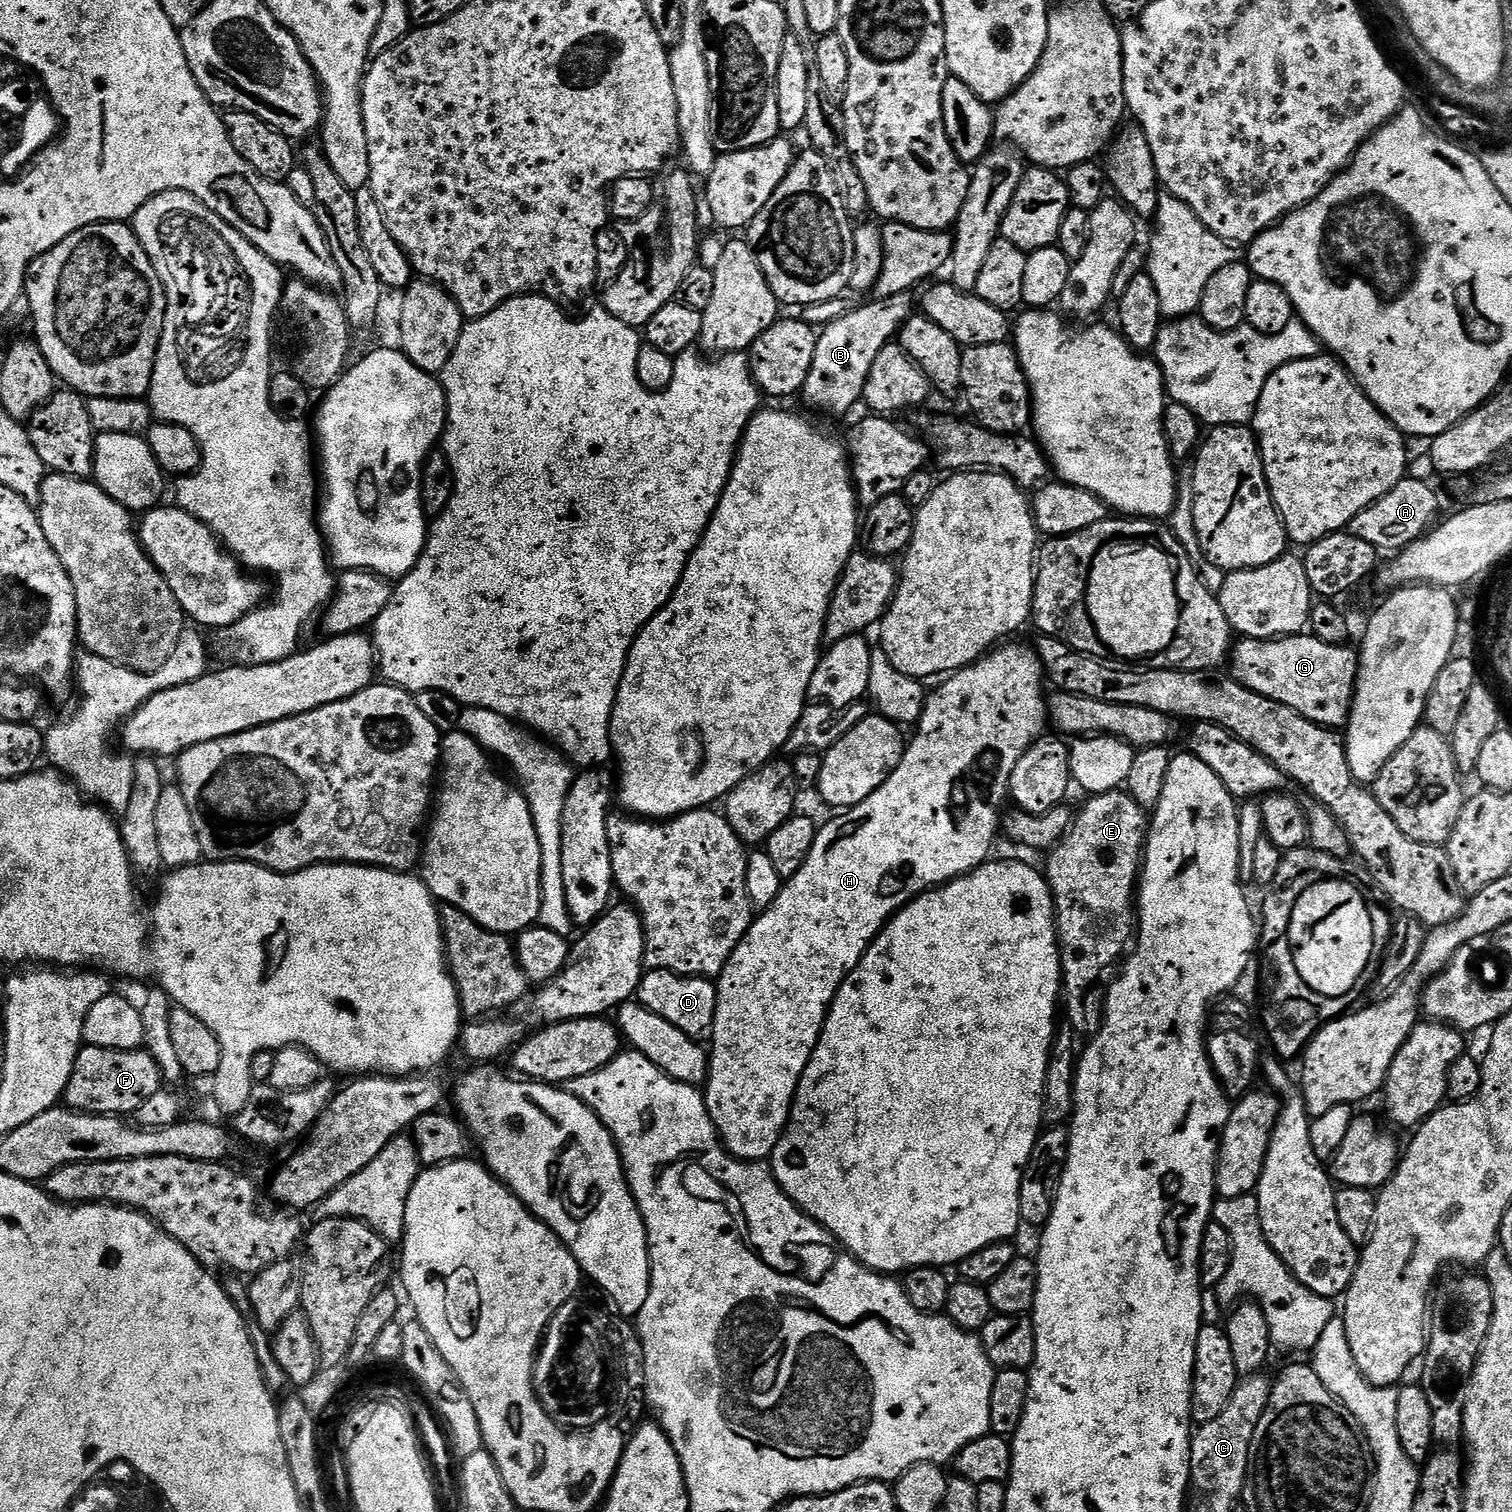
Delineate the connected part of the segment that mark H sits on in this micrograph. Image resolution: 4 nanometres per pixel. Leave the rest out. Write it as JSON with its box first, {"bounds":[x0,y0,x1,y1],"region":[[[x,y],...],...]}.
{"bounds":[703,643,1050,1162],"region":[[[1005,643],[995,650],[989,651],[987,655],[971,664],[969,668],[961,668],[960,671],[951,673],[943,681],[944,685],[936,693],[929,695],[924,702],[924,709],[920,715],[920,723],[915,725],[916,737],[907,741],[902,762],[858,806],[841,811],[828,825],[821,827],[816,834],[816,841],[798,874],[786,881],[784,888],[774,898],[770,907],[763,909],[753,919],[748,933],[742,938],[742,942],[730,954],[722,974],[718,977],[716,984],[716,1017],[710,1037],[710,1051],[708,1054],[708,1079],[703,1085],[704,1105],[714,1122],[720,1139],[724,1141],[730,1155],[737,1160],[749,1162],[764,1162],[772,1155],[772,1151],[778,1146],[782,1138],[784,1128],[788,1124],[788,1116],[792,1112],[792,1103],[796,1097],[796,1087],[814,1054],[814,1046],[822,1034],[824,1020],[828,1017],[828,1008],[832,1000],[838,994],[842,982],[858,966],[860,959],[866,954],[866,950],[874,942],[885,924],[896,915],[900,909],[906,907],[914,898],[918,898],[923,892],[930,892],[941,884],[949,884],[951,880],[957,880],[959,876],[967,876],[980,864],[985,863],[993,855],[992,843],[996,840],[996,832],[1002,828],[1002,809],[1005,807],[1008,795],[1008,779],[1014,774],[1014,766],[1026,750],[1045,735],[1050,724],[1050,704],[1044,700],[1044,684],[1046,677],[1044,667],[1041,666],[1039,658],[1031,647],[1023,648],[1020,644]]]}

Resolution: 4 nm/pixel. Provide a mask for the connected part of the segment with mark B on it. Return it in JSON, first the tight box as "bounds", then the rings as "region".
{"bounds":[802,292,914,416],"region":[[[912,292],[894,294],[890,298],[872,298],[869,304],[853,307],[819,329],[814,366],[810,366],[810,378],[806,378],[802,393],[802,399],[814,411],[824,411],[828,416],[844,416],[856,403],[859,405],[863,401],[870,366],[874,366],[874,358],[882,354],[886,345],[897,339],[904,323],[914,314],[912,298]]]}

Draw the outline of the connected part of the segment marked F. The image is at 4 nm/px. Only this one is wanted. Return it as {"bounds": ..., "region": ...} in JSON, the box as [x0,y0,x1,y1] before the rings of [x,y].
{"bounds":[62,1047,162,1117],"region":[[[81,1047],[76,1055],[70,1082],[62,1097],[67,1107],[77,1112],[93,1112],[103,1116],[131,1117],[142,1102],[162,1091],[162,1077],[158,1062],[146,1050],[110,1050],[109,1048]]]}

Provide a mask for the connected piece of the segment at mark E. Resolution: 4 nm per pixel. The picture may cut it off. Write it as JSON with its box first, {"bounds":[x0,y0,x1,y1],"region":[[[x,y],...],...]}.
{"bounds":[1046,790,1150,1034],"region":[[[1117,790],[1114,792],[1103,792],[1097,796],[1089,795],[1088,800],[1081,806],[1080,812],[1075,813],[1072,827],[1060,839],[1059,844],[1047,853],[1048,868],[1046,867],[1046,879],[1052,888],[1052,899],[1056,902],[1056,935],[1060,945],[1060,979],[1062,981],[1062,1008],[1068,1011],[1067,1023],[1071,1025],[1077,1033],[1083,1034],[1088,1028],[1088,1016],[1097,1015],[1101,1007],[1101,997],[1096,997],[1092,993],[1092,984],[1096,984],[1112,967],[1115,969],[1121,963],[1122,957],[1129,951],[1130,945],[1134,940],[1134,933],[1138,927],[1138,881],[1140,879],[1140,869],[1144,859],[1144,845],[1148,838],[1148,829],[1150,827],[1149,813],[1126,790]]]}

